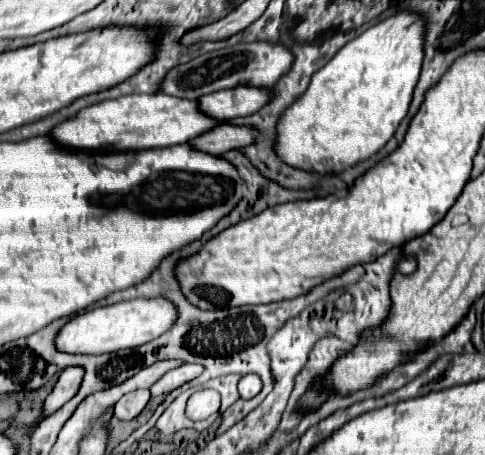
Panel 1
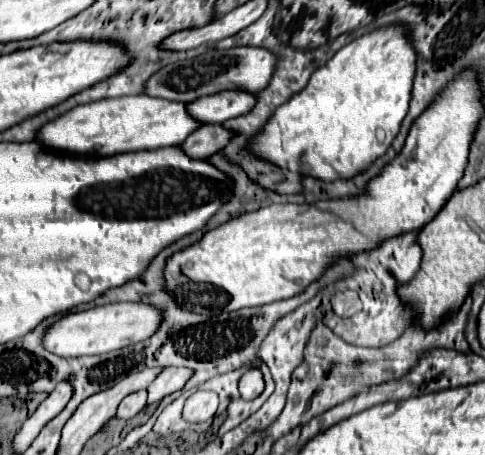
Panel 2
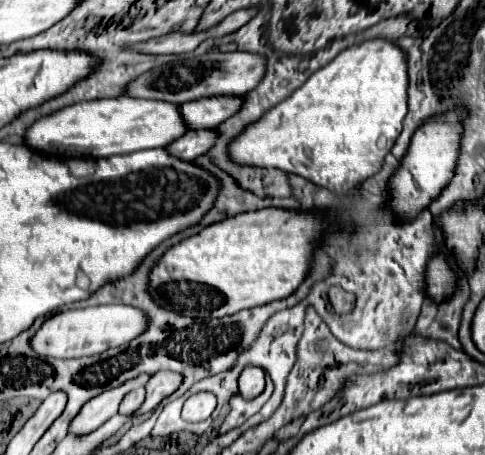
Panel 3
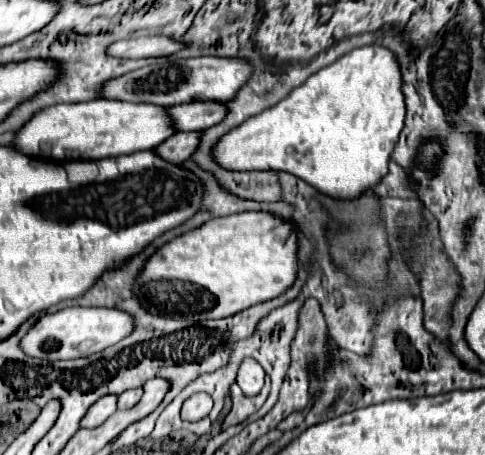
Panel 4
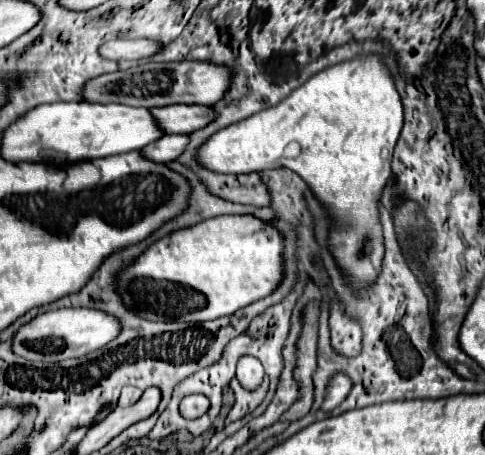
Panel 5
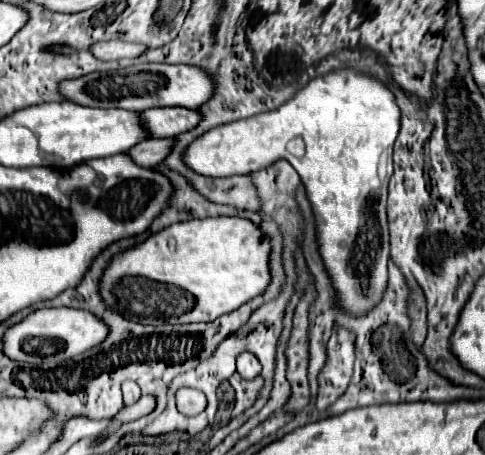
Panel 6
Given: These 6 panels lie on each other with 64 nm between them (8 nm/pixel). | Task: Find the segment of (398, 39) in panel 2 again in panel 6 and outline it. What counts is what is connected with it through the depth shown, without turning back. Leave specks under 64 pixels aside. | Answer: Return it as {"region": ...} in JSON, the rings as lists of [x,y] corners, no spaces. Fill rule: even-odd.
{"region":[[[354,68],[330,70],[324,76],[312,78],[302,90],[272,112],[262,112],[252,118],[236,120],[212,128],[204,136],[196,138],[186,150],[186,164],[204,176],[236,176],[252,174],[256,170],[268,168],[278,160],[288,160],[300,174],[306,186],[308,200],[312,202],[318,242],[324,264],[332,276],[332,284],[338,292],[340,304],[352,312],[360,314],[376,306],[386,288],[388,270],[386,262],[390,256],[390,236],[388,236],[388,216],[386,216],[386,194],[388,180],[392,176],[392,146],[400,130],[400,108],[394,94],[386,84],[370,74],[356,72]],[[300,136],[306,142],[306,152],[302,158],[284,154],[286,144]]]}

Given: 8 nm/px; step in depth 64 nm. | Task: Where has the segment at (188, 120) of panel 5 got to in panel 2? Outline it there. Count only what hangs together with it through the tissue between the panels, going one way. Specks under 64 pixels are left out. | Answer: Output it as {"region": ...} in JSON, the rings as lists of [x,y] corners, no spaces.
{"region":[[[224,90],[190,102],[188,110],[202,124],[222,124],[230,118],[248,114],[254,108],[254,104],[256,104],[256,94],[240,90]]]}

